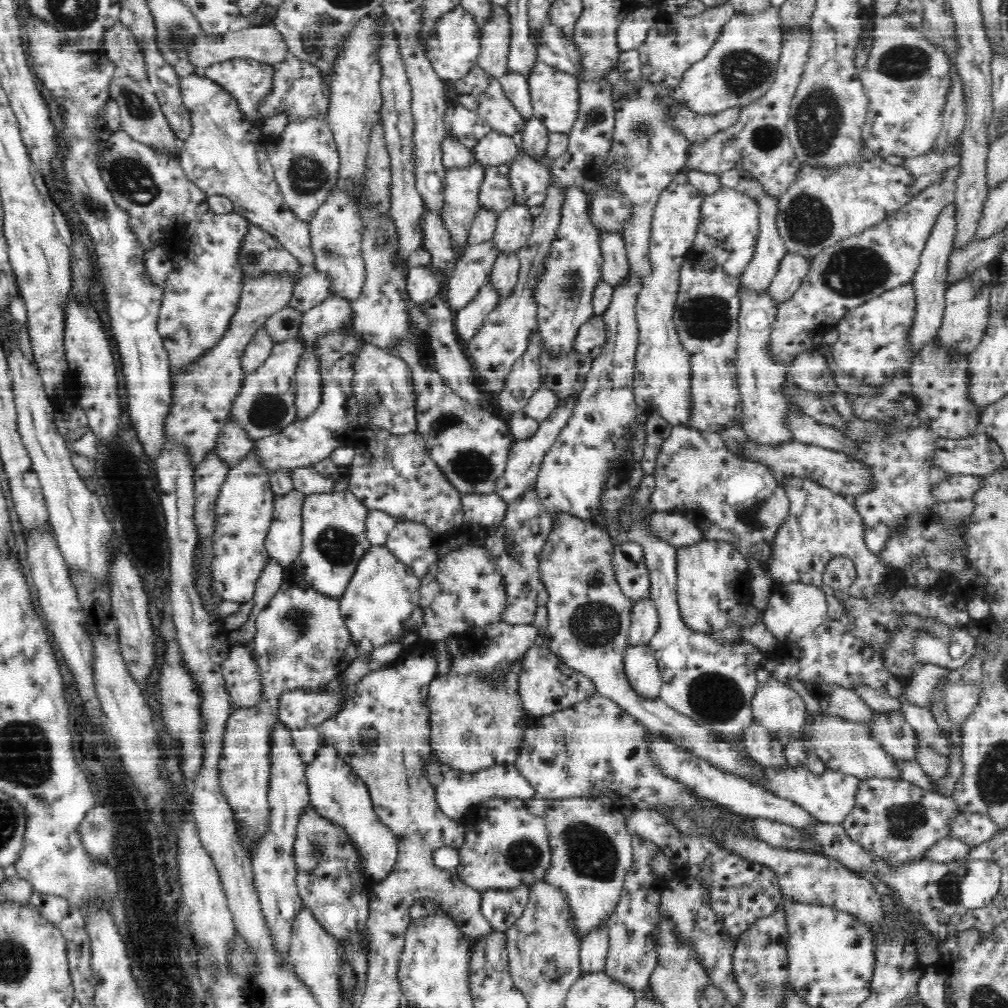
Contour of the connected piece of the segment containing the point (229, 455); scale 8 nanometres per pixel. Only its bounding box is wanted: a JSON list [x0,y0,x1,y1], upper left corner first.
[215,410,256,466]

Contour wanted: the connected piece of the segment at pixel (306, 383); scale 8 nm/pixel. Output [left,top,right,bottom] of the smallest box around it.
[293,348,321,422]

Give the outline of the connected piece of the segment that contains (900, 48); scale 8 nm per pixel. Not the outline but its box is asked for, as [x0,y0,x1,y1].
[858,14,949,159]

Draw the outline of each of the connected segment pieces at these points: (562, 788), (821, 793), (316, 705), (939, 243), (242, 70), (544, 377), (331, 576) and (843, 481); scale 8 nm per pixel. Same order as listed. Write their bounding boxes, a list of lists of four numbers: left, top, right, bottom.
[[512,694,760,845],[766,766,862,824],[280,690,340,730],[910,202,958,350],[202,61,274,129],[537,342,593,408],[292,489,372,601],[748,441,879,505]]

